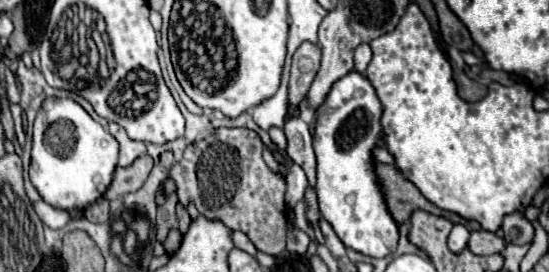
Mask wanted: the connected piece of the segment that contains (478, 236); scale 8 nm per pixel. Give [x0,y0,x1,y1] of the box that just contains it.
[469,231,507,255]

